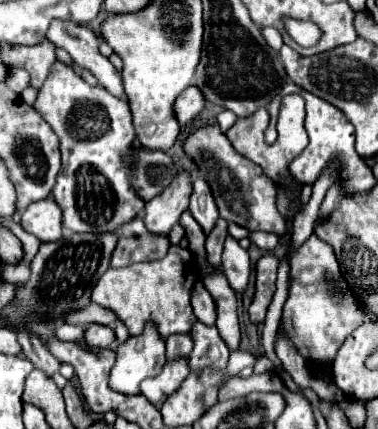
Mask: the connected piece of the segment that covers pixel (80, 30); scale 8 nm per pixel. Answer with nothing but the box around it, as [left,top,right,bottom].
[46,19,126,99]

